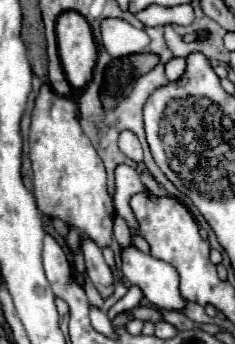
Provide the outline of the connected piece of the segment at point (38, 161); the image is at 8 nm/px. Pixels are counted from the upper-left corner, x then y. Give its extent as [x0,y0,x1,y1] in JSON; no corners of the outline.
[29,84,115,250]

